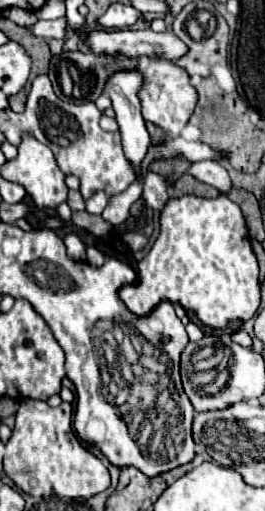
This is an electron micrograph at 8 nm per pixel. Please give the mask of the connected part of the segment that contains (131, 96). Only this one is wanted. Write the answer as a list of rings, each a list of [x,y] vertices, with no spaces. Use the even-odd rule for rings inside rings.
[[[117,72],[105,86],[105,94],[113,100],[113,110],[117,114],[125,156],[131,164],[135,164],[137,178],[143,174],[141,162],[149,150],[149,132],[145,128],[141,102],[137,96],[141,82],[143,78],[139,72]]]

